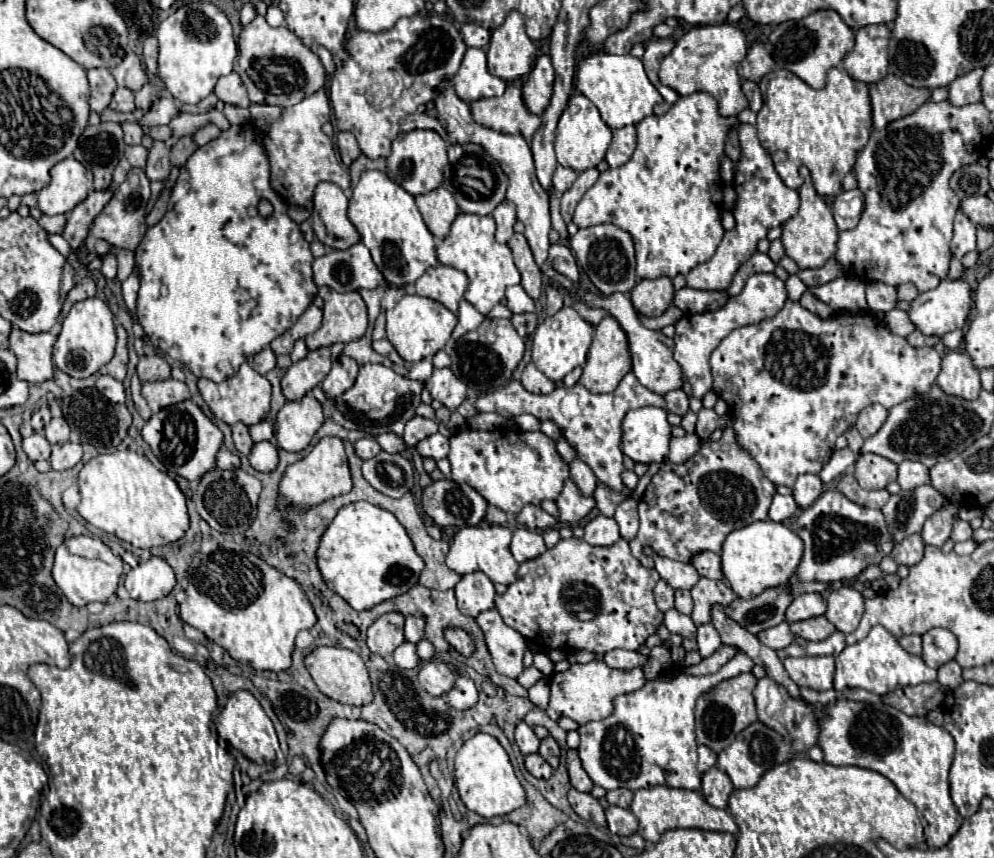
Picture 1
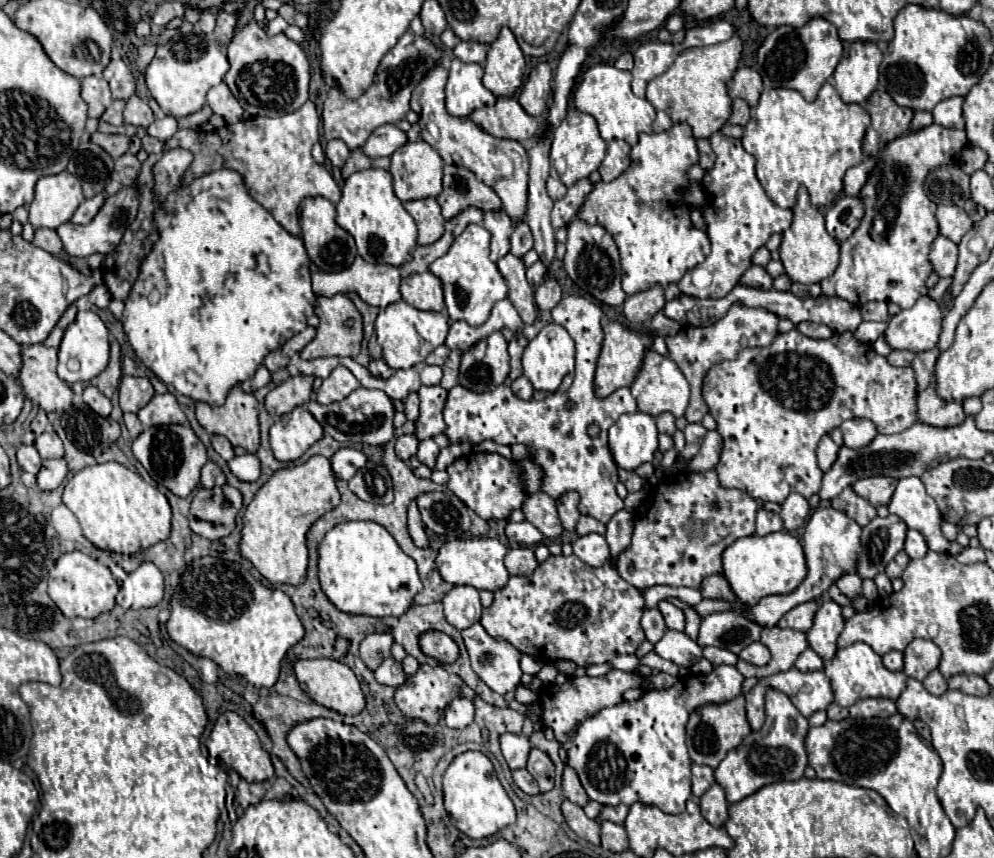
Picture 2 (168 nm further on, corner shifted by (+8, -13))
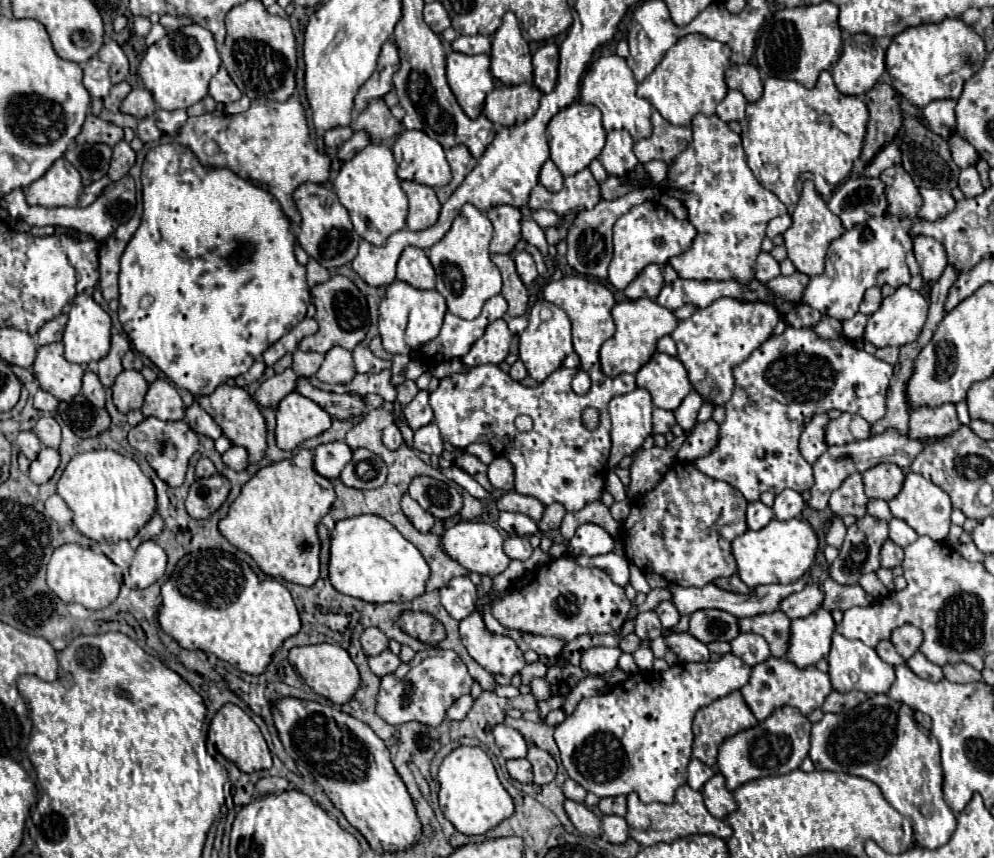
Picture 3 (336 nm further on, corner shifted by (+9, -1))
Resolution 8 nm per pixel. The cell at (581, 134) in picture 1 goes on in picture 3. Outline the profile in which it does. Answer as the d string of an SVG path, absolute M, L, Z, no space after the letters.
M575 102L567 108L563 108L559 114L555 114L547 126L547 138L549 138L549 150L551 160L559 168L563 176L573 176L587 168L591 160L599 156L599 152L605 146L605 130L601 126L601 112L599 108L593 108L591 104Z

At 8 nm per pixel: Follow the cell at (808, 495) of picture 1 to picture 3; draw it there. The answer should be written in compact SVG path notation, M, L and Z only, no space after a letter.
M783 490L781 494L775 496L773 514L777 520L791 520L791 518L799 518L803 508L805 508L805 502L799 492Z

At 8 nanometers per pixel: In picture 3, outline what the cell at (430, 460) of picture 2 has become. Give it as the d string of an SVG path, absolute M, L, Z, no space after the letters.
M431 422L427 424L425 428L419 428L413 436L413 448L415 450L421 450L421 452L427 452L427 454L435 454L435 456L441 456L443 452L443 438L439 434L439 428Z

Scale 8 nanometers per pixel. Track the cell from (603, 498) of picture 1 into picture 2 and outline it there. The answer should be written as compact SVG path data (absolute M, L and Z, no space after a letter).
M580 516L580 520L578 520L578 526L576 526L576 532L578 532L578 536L590 534L590 532L604 534L604 532L606 532L606 526L604 526L602 522L594 520L592 516Z

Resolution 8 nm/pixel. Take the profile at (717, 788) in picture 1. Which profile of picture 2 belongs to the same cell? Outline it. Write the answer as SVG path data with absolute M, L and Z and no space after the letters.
M712 784L702 796L700 796L700 810L702 816L712 826L722 826L728 818L728 802L724 798L724 790L718 784Z

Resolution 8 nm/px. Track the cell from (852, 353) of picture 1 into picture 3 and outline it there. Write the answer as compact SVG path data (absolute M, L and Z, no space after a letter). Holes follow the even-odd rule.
M787 326L779 338L763 342L735 370L735 390L725 404L727 418L719 430L719 442L709 456L693 464L703 474L729 482L747 502L763 492L779 494L785 488L805 492L813 486L811 464L799 454L799 436L813 414L837 408L859 414L869 424L885 416L885 390L893 366L857 350L845 336L821 340L813 330ZM783 404L785 408L779 408Z

